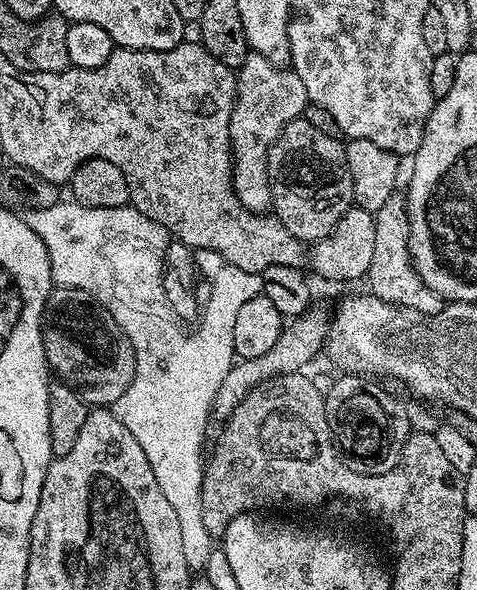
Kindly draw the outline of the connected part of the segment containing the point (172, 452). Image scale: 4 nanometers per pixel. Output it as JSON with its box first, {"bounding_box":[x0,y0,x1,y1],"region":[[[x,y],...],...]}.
{"bounding_box":[27,202,263,569],"region":[[[59,202],[55,206],[32,209],[27,216],[29,225],[31,226],[31,230],[35,230],[35,234],[39,234],[43,246],[47,246],[54,285],[63,288],[78,288],[94,296],[111,314],[111,318],[115,318],[119,330],[123,330],[123,334],[127,334],[127,338],[131,342],[133,353],[135,354],[135,378],[131,382],[131,386],[127,386],[127,390],[123,390],[123,398],[119,398],[111,405],[111,410],[115,414],[115,418],[119,418],[119,422],[123,422],[123,426],[127,426],[127,430],[131,430],[131,434],[135,434],[135,442],[139,442],[139,446],[143,446],[143,454],[147,454],[147,462],[151,462],[151,470],[155,470],[155,480],[159,482],[159,490],[163,490],[163,495],[167,497],[167,502],[171,502],[171,506],[175,510],[175,515],[179,518],[179,531],[181,537],[183,537],[183,554],[187,558],[190,569],[204,569],[208,565],[209,554],[215,547],[214,537],[209,536],[207,534],[207,526],[203,526],[201,487],[205,481],[205,464],[203,463],[203,452],[201,456],[201,447],[205,444],[205,423],[210,423],[215,394],[219,394],[219,386],[223,386],[223,378],[227,378],[227,370],[231,370],[235,363],[232,344],[234,341],[235,318],[238,317],[238,311],[242,309],[242,305],[246,305],[251,298],[262,295],[263,285],[261,277],[256,272],[239,270],[239,266],[222,263],[220,265],[221,269],[214,276],[212,273],[211,279],[208,281],[207,291],[209,300],[205,303],[204,314],[201,315],[200,320],[196,321],[194,328],[197,329],[194,332],[184,332],[181,329],[184,327],[167,310],[165,296],[161,296],[161,284],[159,283],[161,261],[166,256],[166,245],[171,239],[169,231],[163,226],[159,226],[159,222],[151,222],[151,218],[147,218],[139,209],[132,206],[123,208],[88,208],[76,202],[68,203]]]}

